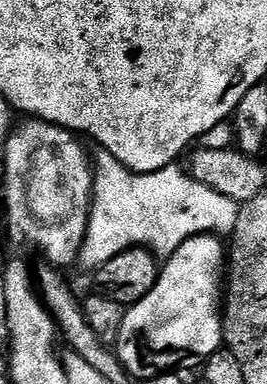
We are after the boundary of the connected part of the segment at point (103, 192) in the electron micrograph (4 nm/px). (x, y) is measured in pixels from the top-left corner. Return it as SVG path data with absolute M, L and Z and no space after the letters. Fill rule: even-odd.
M97 148L92 157L95 168L93 202L90 206L89 227L86 230L86 242L82 252L78 255L78 263L95 271L102 267L112 257L127 251L132 247L147 246L160 259L167 259L174 255L176 249L192 236L203 234L216 234L226 237L233 234L236 217L238 216L239 204L231 198L224 197L214 189L200 184L177 164L170 164L162 170L153 171L150 174L140 174L128 170L122 162L117 161L112 153Z

